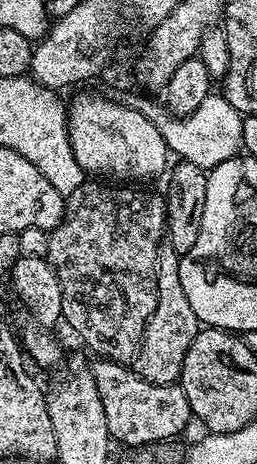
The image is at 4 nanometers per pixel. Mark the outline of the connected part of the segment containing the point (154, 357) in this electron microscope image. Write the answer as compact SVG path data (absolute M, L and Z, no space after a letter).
M167 241L162 242L157 254L157 308L147 321L141 347L131 364L132 370L155 385L177 383L183 369L183 357L187 357L187 349L191 349L191 341L195 341L198 330L195 309L191 309L191 301L187 301L187 292L179 282L179 256Z

